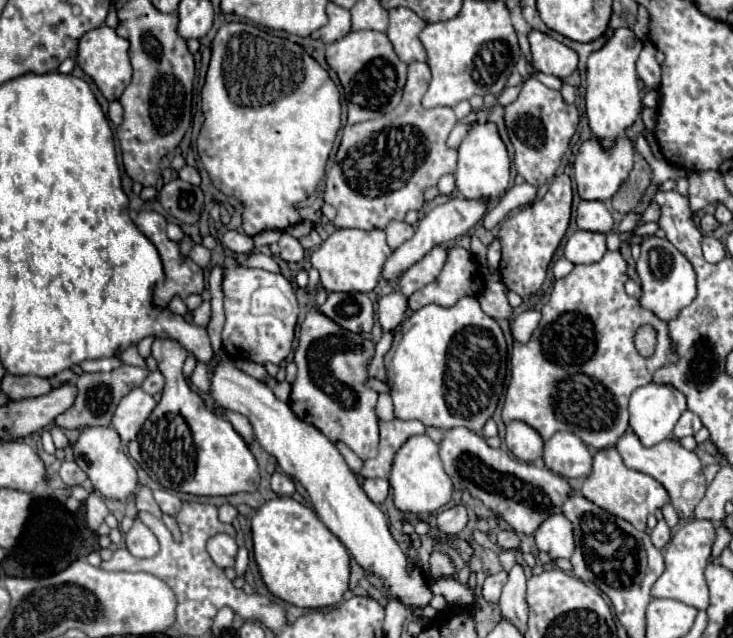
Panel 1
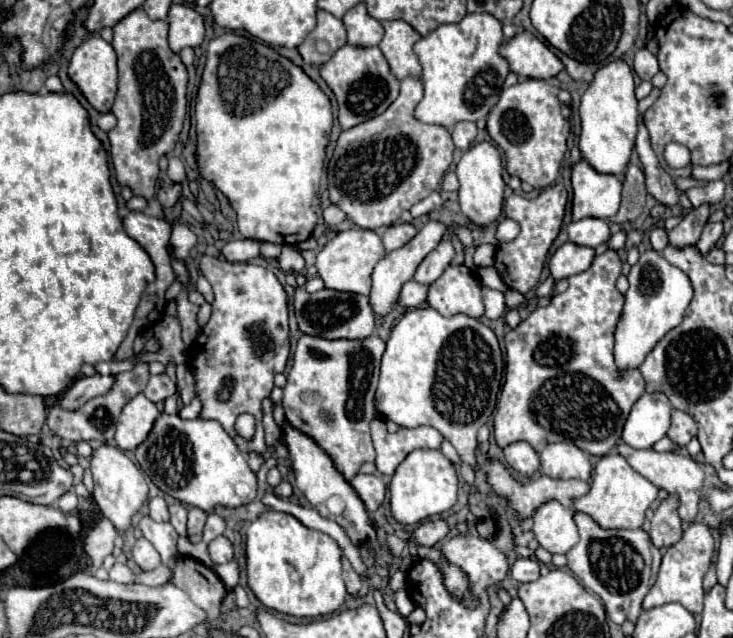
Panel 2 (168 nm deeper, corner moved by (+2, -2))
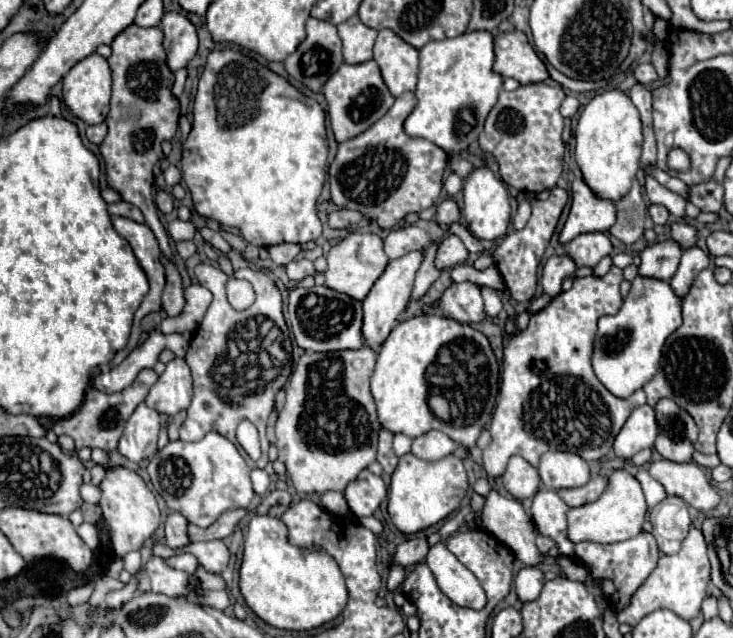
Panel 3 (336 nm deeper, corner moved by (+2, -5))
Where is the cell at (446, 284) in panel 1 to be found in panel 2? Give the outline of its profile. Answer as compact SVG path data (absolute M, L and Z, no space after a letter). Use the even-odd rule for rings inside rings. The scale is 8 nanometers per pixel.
M448 266L442 276L430 284L428 304L442 316L468 314L480 318L484 314L482 286L466 266Z

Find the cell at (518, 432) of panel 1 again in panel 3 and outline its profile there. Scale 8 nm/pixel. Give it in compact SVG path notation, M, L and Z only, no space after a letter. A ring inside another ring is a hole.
M520 455L510 457L506 471L502 475L502 481L504 481L506 491L516 499L534 497L540 487L540 475L536 467L526 463L526 459L522 459Z

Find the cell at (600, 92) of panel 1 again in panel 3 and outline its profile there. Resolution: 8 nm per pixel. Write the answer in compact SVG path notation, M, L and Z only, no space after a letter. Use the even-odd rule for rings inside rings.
M620 89L598 93L580 113L576 125L576 163L582 169L584 181L604 199L618 201L628 193L642 153L642 125L640 115L630 97Z

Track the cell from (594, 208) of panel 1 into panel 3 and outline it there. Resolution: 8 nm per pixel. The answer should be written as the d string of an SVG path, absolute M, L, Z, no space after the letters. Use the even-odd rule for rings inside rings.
M600 231L582 233L566 245L566 253L574 259L574 263L578 267L584 267L584 265L594 267L610 251L612 251L612 243L610 243L608 235L600 233Z

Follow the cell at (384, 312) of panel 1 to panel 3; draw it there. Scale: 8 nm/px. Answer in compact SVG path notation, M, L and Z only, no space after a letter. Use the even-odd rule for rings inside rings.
M432 243L428 249L426 249L426 257L424 257L424 263L420 265L418 273L416 273L416 281L414 281L414 287L412 287L412 299L422 299L430 285L440 277L440 271L434 267L434 255L436 255L436 249L438 249L438 243Z

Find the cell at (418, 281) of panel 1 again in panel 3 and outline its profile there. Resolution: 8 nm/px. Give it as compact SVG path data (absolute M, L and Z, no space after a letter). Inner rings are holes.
M448 235L446 239L440 241L434 265L436 265L436 269L446 269L446 267L454 267L454 265L464 263L466 259L468 259L468 251L462 245L460 237Z

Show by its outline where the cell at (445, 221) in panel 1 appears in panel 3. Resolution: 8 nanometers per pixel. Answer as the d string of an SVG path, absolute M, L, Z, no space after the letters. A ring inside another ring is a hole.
M410 251L398 259L392 259L386 265L386 271L376 279L374 287L370 289L368 297L364 299L364 339L372 349L378 349L384 339L388 337L388 333L392 331L392 327L396 325L398 317L404 313L408 301L410 301L410 291L412 291L412 283L416 277L418 267L422 265L422 251Z

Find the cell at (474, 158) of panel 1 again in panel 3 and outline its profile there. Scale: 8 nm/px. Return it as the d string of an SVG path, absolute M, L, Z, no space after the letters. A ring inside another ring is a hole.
M476 167L466 179L464 179L464 219L468 223L468 229L478 239L494 241L502 237L510 223L510 197L506 191L506 185L496 179L496 175L488 167Z

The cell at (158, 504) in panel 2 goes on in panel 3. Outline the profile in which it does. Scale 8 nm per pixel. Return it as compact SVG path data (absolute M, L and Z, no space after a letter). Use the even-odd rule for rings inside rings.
M170 513L166 517L166 543L172 547L172 549L180 549L180 547L186 547L188 545L188 537L186 537L186 519L182 513Z

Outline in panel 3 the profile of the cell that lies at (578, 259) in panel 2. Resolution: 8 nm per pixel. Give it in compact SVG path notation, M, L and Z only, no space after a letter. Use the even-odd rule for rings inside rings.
M554 255L546 261L542 269L542 287L544 293L556 297L562 291L562 281L572 277L576 271L576 263L568 255Z

